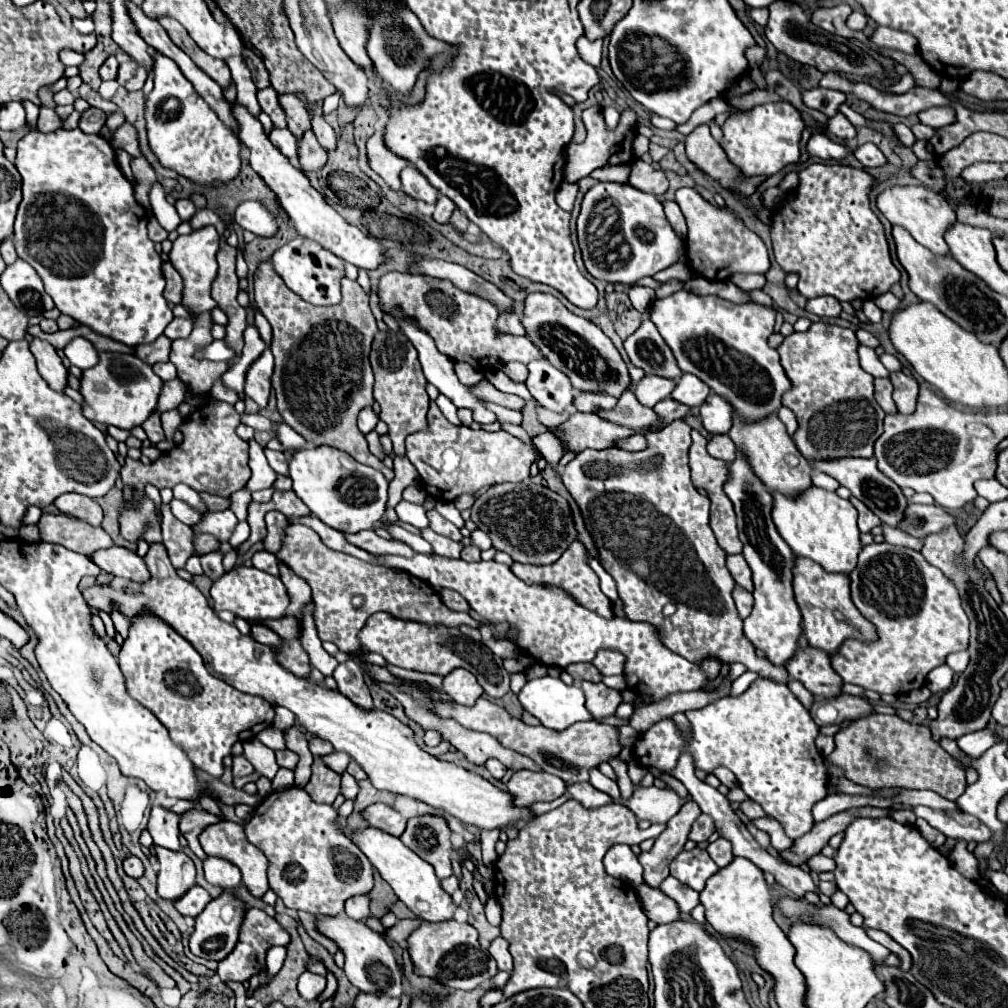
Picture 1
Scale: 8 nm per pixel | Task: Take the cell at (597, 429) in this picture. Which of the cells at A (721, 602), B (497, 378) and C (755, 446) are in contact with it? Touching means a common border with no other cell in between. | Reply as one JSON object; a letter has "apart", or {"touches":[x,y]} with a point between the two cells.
{"A":{"touches":[595,448]},"B":"apart","C":"apart"}

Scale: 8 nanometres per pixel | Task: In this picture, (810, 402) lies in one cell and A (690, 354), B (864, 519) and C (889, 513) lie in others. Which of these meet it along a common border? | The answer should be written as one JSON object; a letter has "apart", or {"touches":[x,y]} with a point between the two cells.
{"A":{"touches":[786,374]},"B":"apart","C":{"touches":[842,457]}}

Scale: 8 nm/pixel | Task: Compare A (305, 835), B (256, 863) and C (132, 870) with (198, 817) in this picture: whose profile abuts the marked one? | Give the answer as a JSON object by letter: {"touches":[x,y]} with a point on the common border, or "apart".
{"A":"apart","B":{"touches":[201,832]},"C":"apart"}

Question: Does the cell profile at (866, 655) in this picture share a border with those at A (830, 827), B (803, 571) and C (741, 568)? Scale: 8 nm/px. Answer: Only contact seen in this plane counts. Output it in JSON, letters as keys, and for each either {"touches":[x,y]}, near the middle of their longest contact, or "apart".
{"A":"apart","B":{"touches":[864,616]},"C":"apart"}

